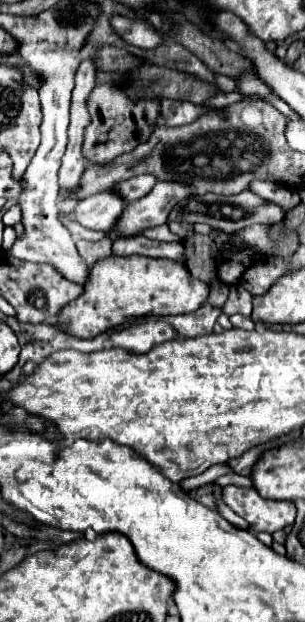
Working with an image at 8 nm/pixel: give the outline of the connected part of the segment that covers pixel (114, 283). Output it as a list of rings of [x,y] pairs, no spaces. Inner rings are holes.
[[[111,254],[109,258],[103,258],[99,262],[93,264],[91,268],[91,278],[87,280],[85,292],[75,300],[69,302],[57,318],[57,326],[65,332],[71,334],[73,338],[95,338],[111,328],[121,326],[127,318],[139,318],[139,316],[147,316],[147,314],[155,314],[155,316],[167,316],[167,314],[185,314],[185,312],[193,312],[197,310],[205,298],[209,294],[209,286],[197,278],[193,278],[189,274],[189,270],[173,260],[155,260],[155,258],[147,258],[147,256],[115,256]]]

